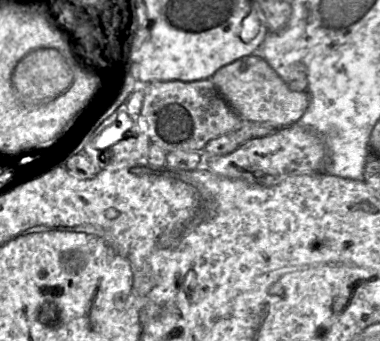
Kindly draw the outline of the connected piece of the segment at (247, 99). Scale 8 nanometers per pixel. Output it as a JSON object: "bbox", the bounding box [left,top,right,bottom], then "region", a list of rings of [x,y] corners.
{"bbox":[211,54,309,128],"region":[[[259,54],[242,57],[221,67],[211,80],[242,120],[285,128],[297,124],[309,107],[308,92],[291,90]]]}

